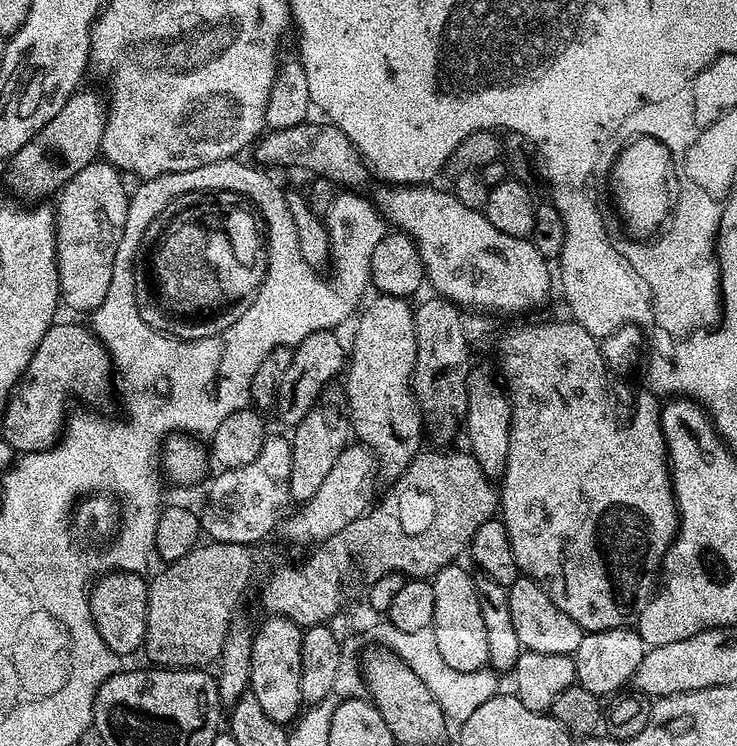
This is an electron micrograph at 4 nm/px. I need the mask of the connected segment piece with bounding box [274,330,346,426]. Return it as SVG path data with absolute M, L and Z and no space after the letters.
M325 330L323 332L311 332L303 342L295 345L292 361L290 366L286 366L286 374L282 378L282 382L278 386L278 394L276 395L276 407L274 415L287 426L295 426L298 422L302 422L302 418L306 418L306 414L316 405L323 394L324 389L333 383L332 380L336 375L339 377L346 368L346 344L336 337L337 333L332 330Z

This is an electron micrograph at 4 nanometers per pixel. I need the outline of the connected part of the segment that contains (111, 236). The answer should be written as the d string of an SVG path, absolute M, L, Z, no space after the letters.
M97 162L86 166L82 170L78 170L78 174L74 174L74 178L70 178L70 182L66 182L64 187L58 193L58 199L55 201L54 211L56 214L56 265L58 266L58 282L60 283L60 298L63 307L73 308L76 312L84 312L90 314L98 306L102 306L102 302L106 298L106 290L110 290L110 278L114 274L114 254L118 254L118 242L122 242L122 229L126 227L126 210L128 209L129 189L124 189L125 177L119 168L115 168L107 162Z

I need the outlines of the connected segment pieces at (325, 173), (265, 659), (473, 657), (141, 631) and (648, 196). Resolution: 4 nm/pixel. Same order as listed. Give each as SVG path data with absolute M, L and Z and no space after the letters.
M305 122L298 126L290 126L286 130L265 131L263 135L255 141L255 159L261 165L281 164L284 168L305 168L308 172L316 172L317 177L332 181L333 185L343 186L348 190L356 190L364 184L370 177L370 168L366 163L356 145L338 130L331 122L324 122L324 125Z
M275 614L267 617L268 621L255 629L250 654L250 678L248 687L258 698L262 710L274 722L288 726L301 715L304 699L302 698L302 638L300 625L287 616Z
M459 563L447 564L445 568L438 570L436 576L431 577L434 590L434 618L431 629L442 659L449 666L454 666L454 670L473 672L488 664L486 626L482 622L482 610L478 610L478 594L473 573L470 574L460 567Z
M119 570L101 575L91 585L88 601L98 634L102 634L102 642L110 646L114 655L127 658L131 652L143 649L148 605L148 580L143 575Z
M637 136L629 139L620 149L614 163L616 165L612 168L610 196L623 227L636 236L648 236L652 230L659 231L670 216L668 179L672 176L672 168L674 169L670 150L666 150L666 146L652 136Z

